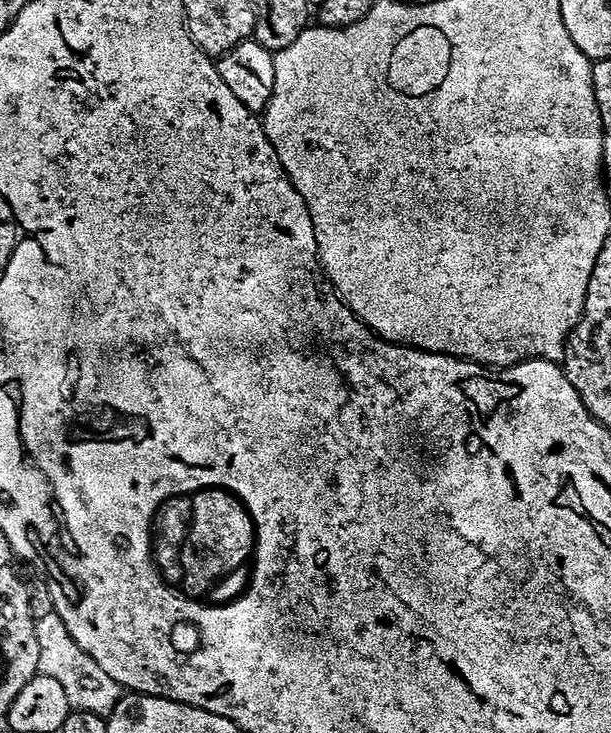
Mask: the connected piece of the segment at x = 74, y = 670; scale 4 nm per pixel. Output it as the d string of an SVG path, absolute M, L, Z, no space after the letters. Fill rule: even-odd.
M51 612L46 614L46 618L37 620L36 637L39 675L57 680L66 693L69 709L90 710L90 714L108 717L120 700L122 685L110 678L110 674L106 674L106 670L102 670L102 666L98 666L98 662L94 662L94 658L90 658L90 654L82 650L78 642L74 642L74 638L70 638L70 630L66 630L62 618L58 618L56 612Z

